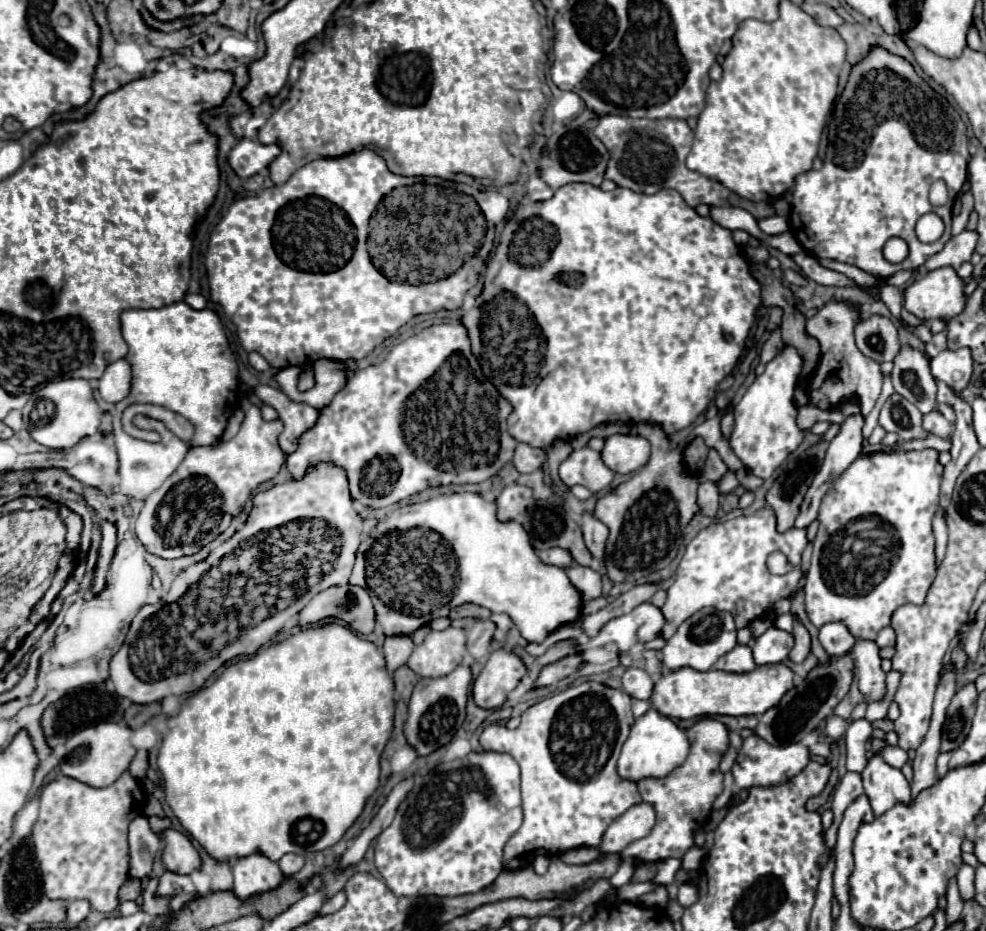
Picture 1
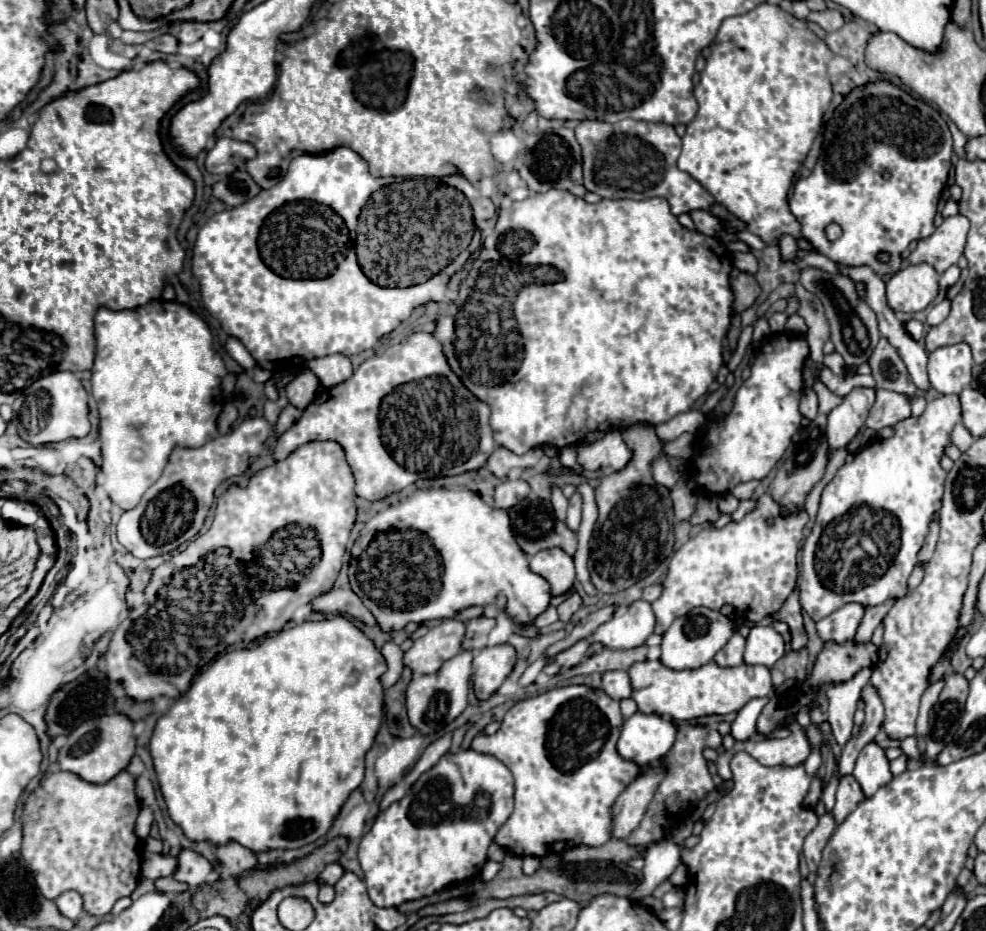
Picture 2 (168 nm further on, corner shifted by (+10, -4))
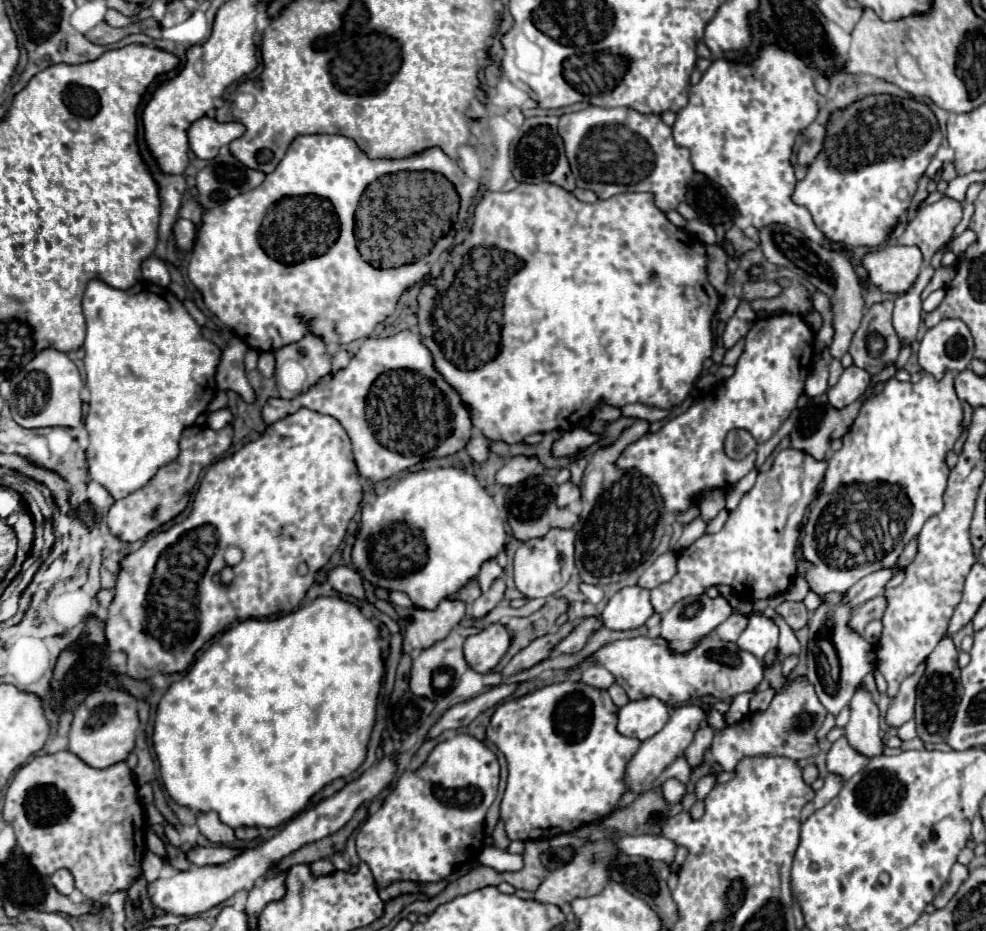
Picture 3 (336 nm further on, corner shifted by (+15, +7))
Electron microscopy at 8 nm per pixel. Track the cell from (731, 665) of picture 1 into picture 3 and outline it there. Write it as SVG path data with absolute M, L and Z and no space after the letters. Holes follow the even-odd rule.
M732 614L726 622L722 622L718 628L716 628L716 634L720 636L720 640L724 642L736 642L740 638L740 634L744 632L746 628L746 618L740 616L740 614Z

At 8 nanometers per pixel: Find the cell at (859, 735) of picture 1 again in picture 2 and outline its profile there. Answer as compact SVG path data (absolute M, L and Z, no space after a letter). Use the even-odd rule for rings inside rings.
M865 667L857 671L853 679L825 687L825 695L829 701L829 723L839 745L845 745L851 739L853 713L861 699L863 687L869 685L869 679L871 679L871 669Z

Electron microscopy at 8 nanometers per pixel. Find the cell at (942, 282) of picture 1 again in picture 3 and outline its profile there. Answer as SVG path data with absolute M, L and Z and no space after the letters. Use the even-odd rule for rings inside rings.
M886 246L862 260L870 282L888 294L908 292L922 270L922 262L920 248L912 246Z

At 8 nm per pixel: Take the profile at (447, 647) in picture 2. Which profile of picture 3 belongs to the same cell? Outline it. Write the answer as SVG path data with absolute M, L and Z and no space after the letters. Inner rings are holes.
M442 600L436 610L420 610L420 608L408 610L408 614L404 618L404 622L408 622L406 632L404 632L404 652L424 650L424 648L430 648L432 644L444 640L450 634L450 630L458 622L462 622L464 616L466 616L466 604L460 600Z

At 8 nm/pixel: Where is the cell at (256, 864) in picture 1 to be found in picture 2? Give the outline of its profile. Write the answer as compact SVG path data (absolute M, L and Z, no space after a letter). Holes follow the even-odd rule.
M235 841L219 845L215 849L215 853L217 853L217 859L221 861L221 865L227 867L231 875L243 875L257 865L255 853L243 845L235 843Z

